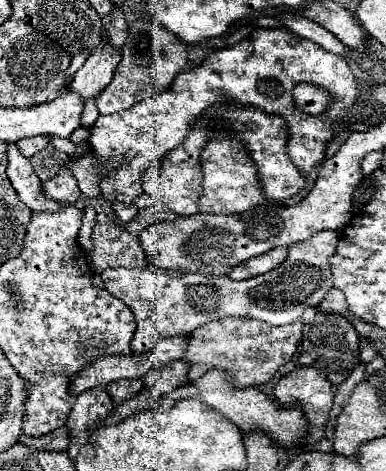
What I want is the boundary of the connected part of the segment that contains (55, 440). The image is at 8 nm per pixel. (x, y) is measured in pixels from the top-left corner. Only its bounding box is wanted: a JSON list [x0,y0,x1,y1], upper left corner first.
[18,427,68,451]

